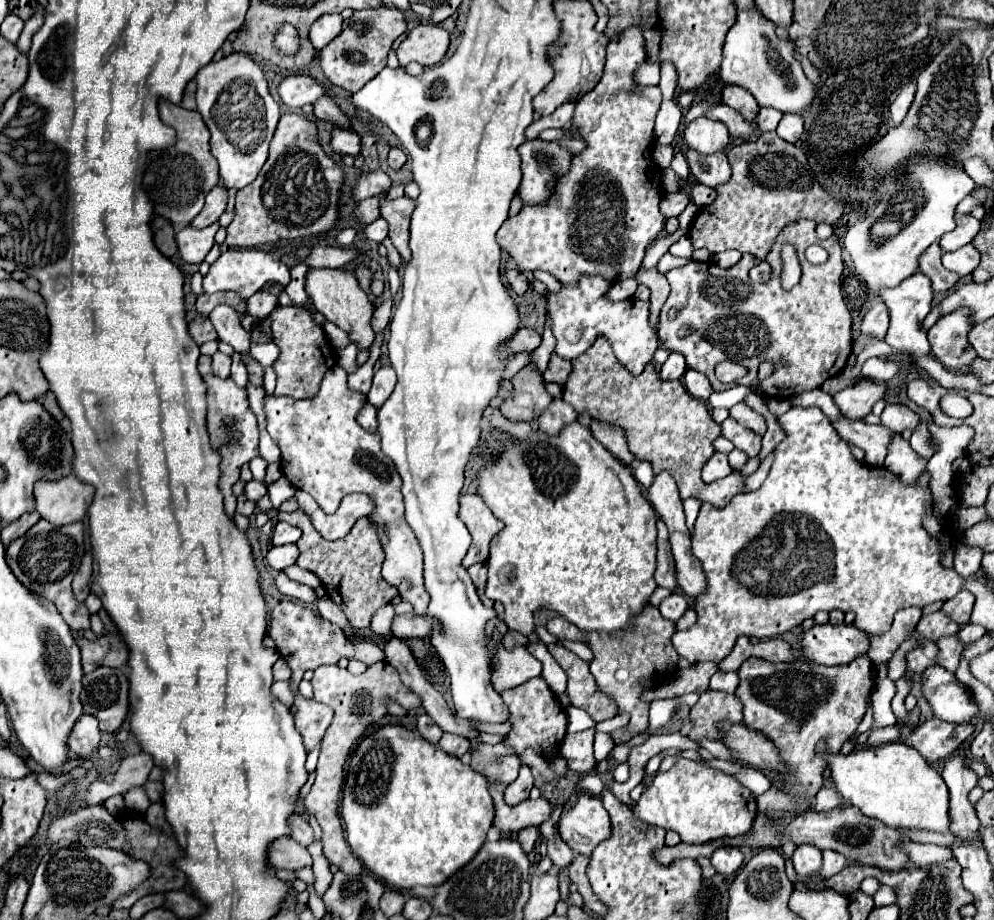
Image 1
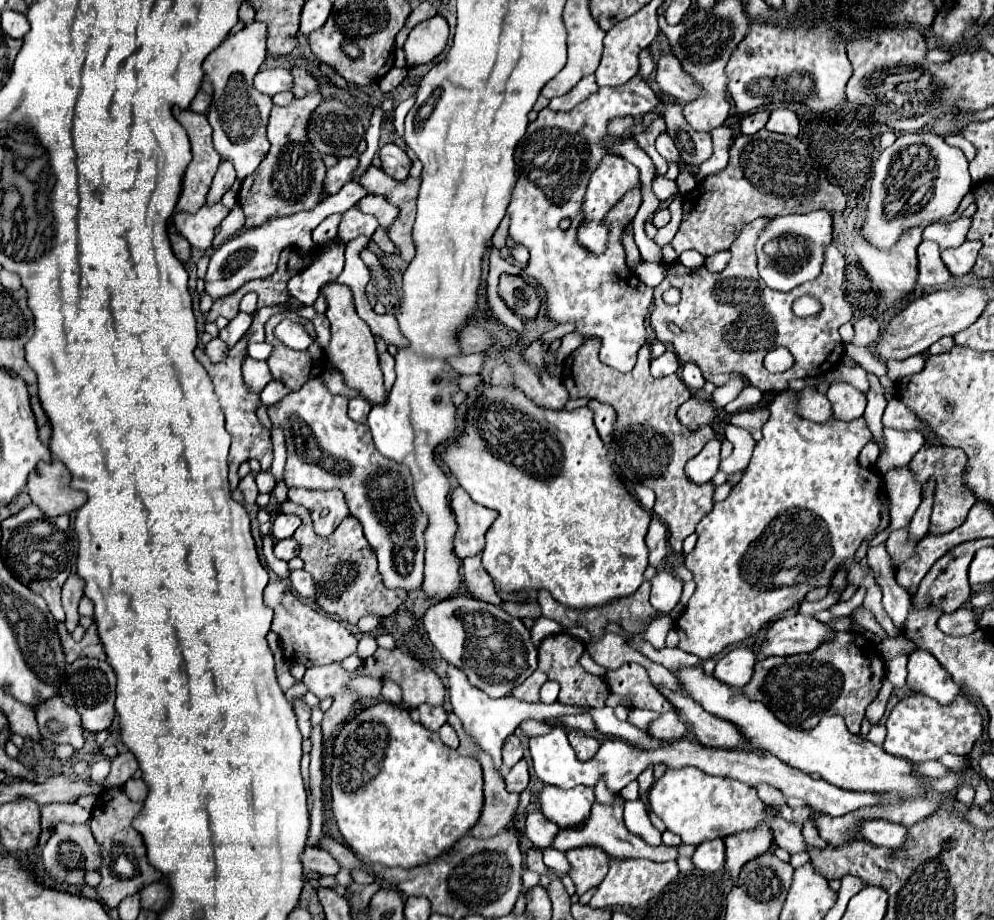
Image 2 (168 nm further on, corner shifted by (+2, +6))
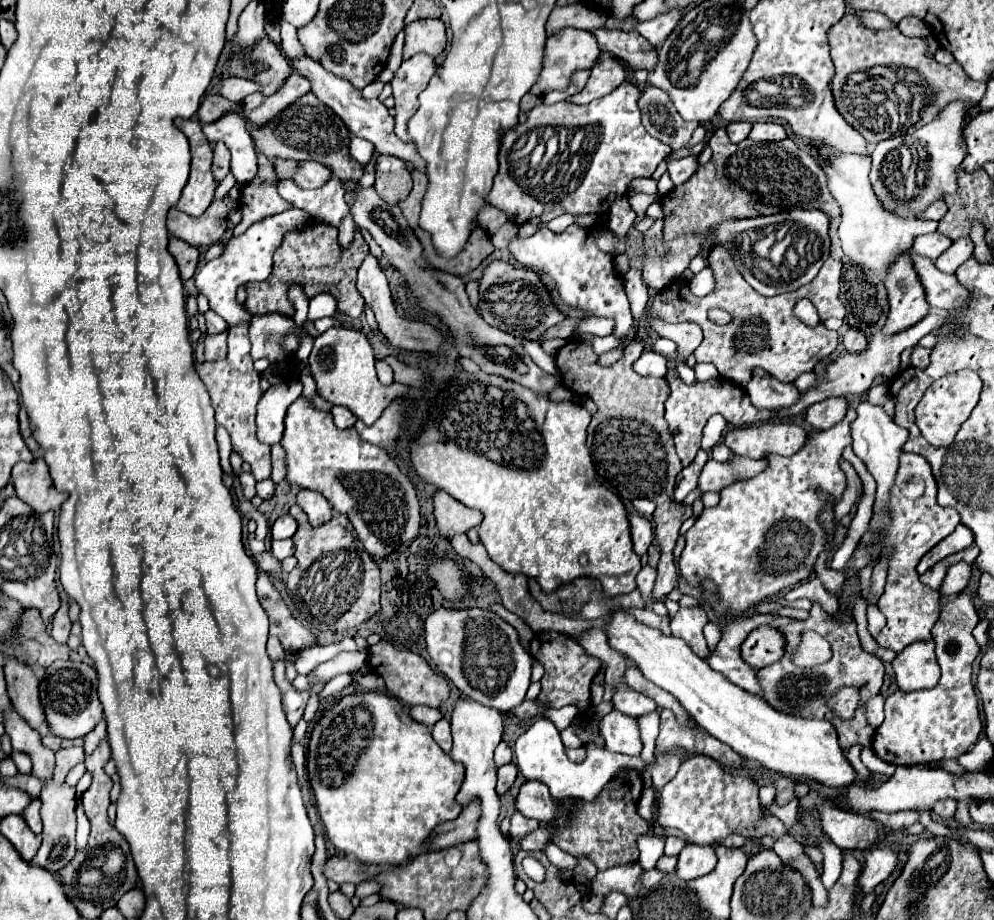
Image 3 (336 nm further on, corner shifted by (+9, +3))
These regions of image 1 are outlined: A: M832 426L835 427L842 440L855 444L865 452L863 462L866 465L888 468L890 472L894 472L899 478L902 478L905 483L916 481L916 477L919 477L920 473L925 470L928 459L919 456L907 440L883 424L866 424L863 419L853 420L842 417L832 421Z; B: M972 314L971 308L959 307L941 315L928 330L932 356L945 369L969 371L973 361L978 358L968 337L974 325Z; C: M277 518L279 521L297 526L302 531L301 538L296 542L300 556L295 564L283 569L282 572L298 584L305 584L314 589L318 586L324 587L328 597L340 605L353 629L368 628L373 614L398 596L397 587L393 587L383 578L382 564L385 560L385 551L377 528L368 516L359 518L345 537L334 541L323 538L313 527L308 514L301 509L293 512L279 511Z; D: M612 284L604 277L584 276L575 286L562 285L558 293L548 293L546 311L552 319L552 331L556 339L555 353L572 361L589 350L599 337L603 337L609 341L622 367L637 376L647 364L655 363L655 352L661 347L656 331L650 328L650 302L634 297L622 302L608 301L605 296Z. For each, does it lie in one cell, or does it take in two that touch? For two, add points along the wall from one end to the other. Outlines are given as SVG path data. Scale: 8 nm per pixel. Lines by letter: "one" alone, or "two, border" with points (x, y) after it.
A: two, border (896, 433), (888, 445), (888, 451), (883, 461), (884, 466)
B: one
C: two, border (296, 562), (301, 567), (312, 571), (322, 585)
D: one

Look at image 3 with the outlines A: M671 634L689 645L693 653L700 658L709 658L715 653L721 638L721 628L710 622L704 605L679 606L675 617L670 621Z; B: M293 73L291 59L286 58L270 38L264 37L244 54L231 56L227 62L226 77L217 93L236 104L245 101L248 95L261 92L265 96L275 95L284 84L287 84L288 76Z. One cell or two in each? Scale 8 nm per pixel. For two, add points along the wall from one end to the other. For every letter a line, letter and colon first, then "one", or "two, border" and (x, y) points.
A: two, border (709, 622), (703, 627), (702, 634), (710, 654)
B: two, border (226, 75), (251, 78), (259, 85), (260, 91)

